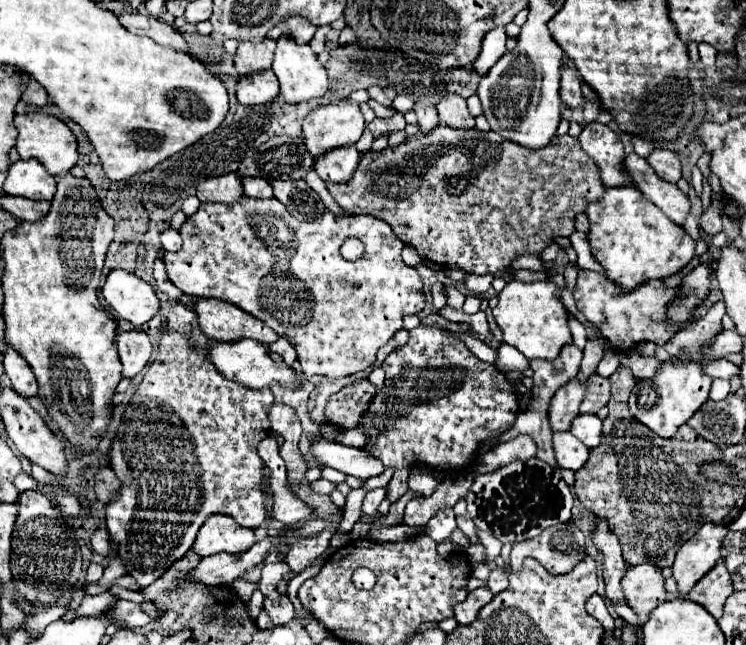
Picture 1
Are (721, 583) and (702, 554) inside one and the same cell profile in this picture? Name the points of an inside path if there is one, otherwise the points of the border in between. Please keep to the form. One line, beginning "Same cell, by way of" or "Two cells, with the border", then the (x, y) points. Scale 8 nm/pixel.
Two cells, with the border (688, 598), (691, 589), (697, 584), (697, 581), (713, 569), (721, 558)

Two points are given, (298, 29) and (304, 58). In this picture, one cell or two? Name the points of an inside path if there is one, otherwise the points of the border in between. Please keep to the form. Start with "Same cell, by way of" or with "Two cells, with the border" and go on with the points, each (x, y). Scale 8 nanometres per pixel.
Two cells, with the border (275, 43), (276, 40), (279, 40), (279, 37), (288, 35), (293, 38), (297, 45), (308, 45)

